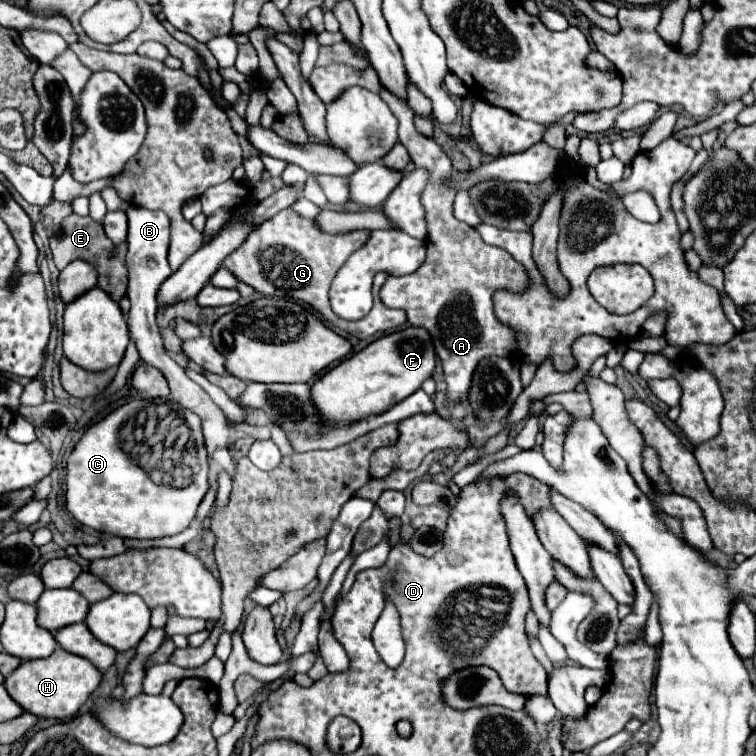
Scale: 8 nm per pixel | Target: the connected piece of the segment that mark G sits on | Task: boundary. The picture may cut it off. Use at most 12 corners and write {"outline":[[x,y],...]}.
{"outline":[[292,209],[258,225],[222,261],[264,297],[306,301],[358,339],[406,323],[378,297],[340,319],[328,289],[368,231],[330,237]]}

